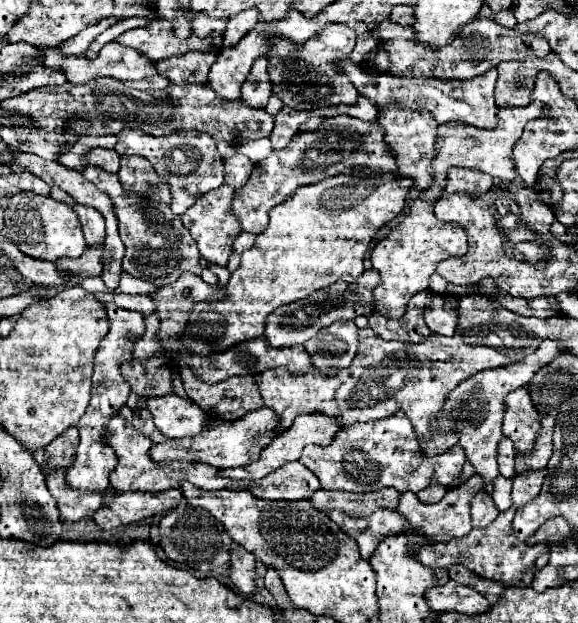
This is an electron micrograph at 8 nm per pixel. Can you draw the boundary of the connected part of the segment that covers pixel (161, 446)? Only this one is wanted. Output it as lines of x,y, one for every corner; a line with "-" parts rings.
262,407
254,413
248,413
242,419
236,421
214,421
202,435
196,437
188,437
188,439
168,439
164,437
152,423
150,413
146,409
136,409
134,411
134,421
138,431
142,431
144,435
148,435
152,439
152,449
150,449
150,459
154,461
200,461
200,463
208,463
214,465
218,469
226,469
226,467
242,467
246,463
250,463
250,459
258,459
258,451
262,451
262,447
266,447
266,443
258,443
258,447
250,447
250,431
270,431
270,427
274,427
274,413
268,407

